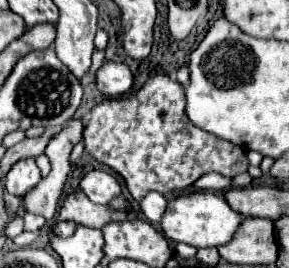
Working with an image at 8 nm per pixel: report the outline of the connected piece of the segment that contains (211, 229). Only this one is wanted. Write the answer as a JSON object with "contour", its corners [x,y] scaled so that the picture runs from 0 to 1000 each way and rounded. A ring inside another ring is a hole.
{"contour":[[[668,709],[668,716],[626,724],[626,731],[606,731],[599,746],[585,746],[564,821],[557,821],[557,858],[578,888],[592,888],[606,903],[640,903],[675,925],[716,925],[716,918],[765,918],[765,910],[792,903],[806,888],[820,843],[834,836],[834,821],[841,821],[834,799],[799,784],[765,724]]]}

